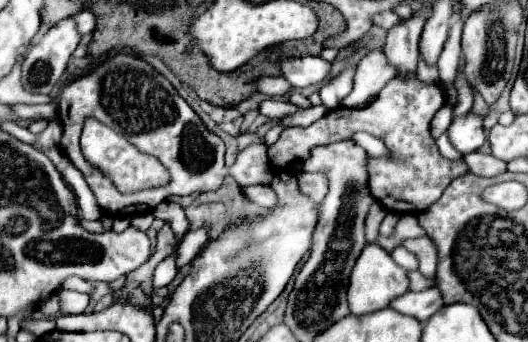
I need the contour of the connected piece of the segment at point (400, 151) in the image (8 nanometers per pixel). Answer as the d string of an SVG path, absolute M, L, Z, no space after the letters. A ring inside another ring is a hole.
M416 73L408 75L408 79L394 77L364 109L338 107L328 111L310 127L284 129L278 143L268 149L270 163L274 169L288 169L294 161L306 159L308 151L316 145L344 141L350 139L354 131L366 131L374 137L380 137L392 153L392 159L370 159L368 163L368 185L376 201L380 201L388 211L396 213L424 211L440 199L442 191L454 177L468 171L462 159L458 163L444 159L430 135L430 121L442 105L446 105L446 95L440 85L426 85L418 79Z

